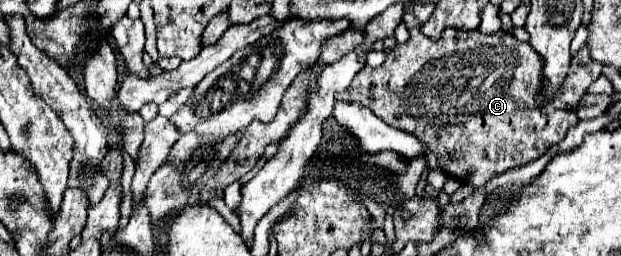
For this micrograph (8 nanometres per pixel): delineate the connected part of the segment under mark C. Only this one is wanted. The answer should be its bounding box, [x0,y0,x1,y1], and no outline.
[339,28,603,190]

